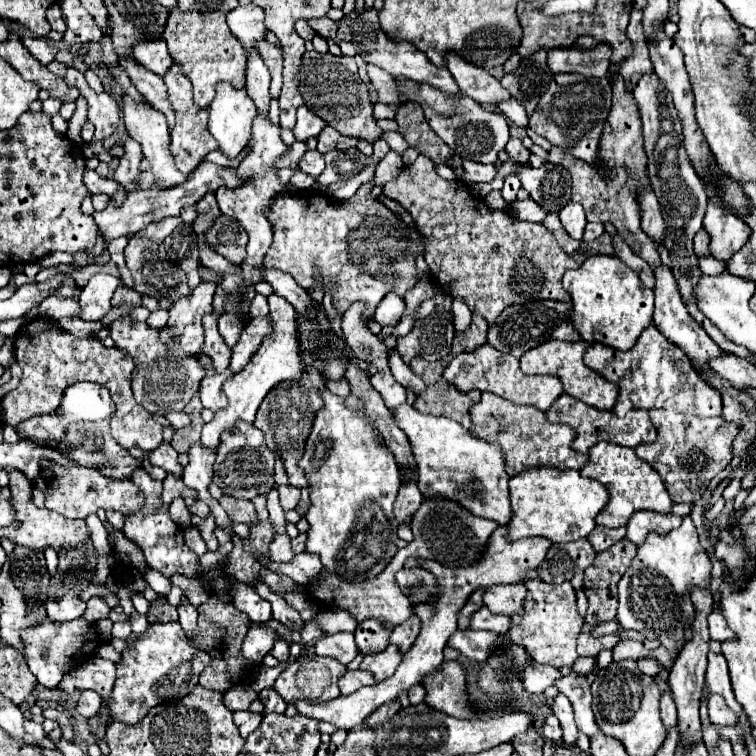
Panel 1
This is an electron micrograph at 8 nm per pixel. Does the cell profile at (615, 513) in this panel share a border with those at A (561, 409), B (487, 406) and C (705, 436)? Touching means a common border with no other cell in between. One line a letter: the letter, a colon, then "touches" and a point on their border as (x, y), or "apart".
A: touches (611, 443)
B: touches (586, 463)
C: touches (657, 473)

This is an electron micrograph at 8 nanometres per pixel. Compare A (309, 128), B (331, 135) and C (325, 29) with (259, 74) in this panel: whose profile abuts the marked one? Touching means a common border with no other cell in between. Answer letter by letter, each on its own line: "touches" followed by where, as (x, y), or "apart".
A: apart
B: apart
C: apart

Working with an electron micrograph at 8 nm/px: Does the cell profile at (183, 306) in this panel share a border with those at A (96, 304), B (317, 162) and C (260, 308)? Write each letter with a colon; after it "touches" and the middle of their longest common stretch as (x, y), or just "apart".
A: apart
B: apart
C: apart

